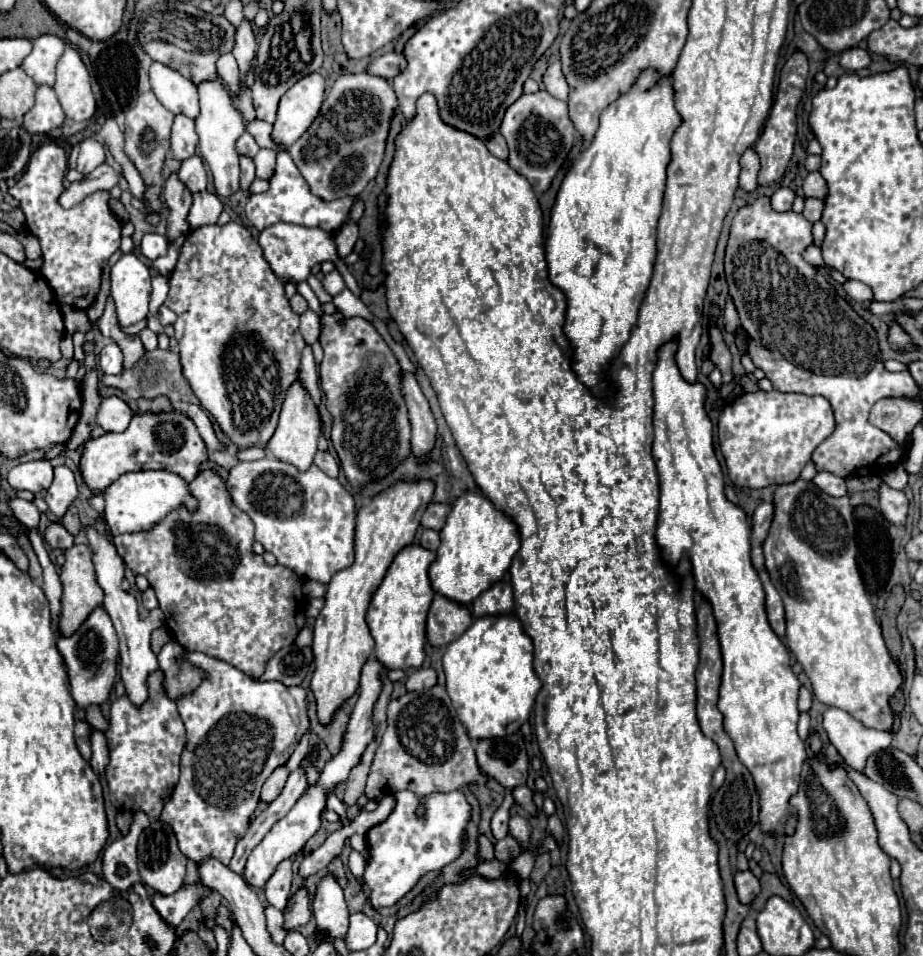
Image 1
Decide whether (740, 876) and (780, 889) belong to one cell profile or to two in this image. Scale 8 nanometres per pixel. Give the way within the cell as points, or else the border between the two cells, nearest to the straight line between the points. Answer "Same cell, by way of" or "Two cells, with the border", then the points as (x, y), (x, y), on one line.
Two cells, with the border (750, 906), (750, 904), (755, 900), (755, 897), (757, 897), (757, 895), (759, 895), (759, 893), (761, 892), (760, 879)

